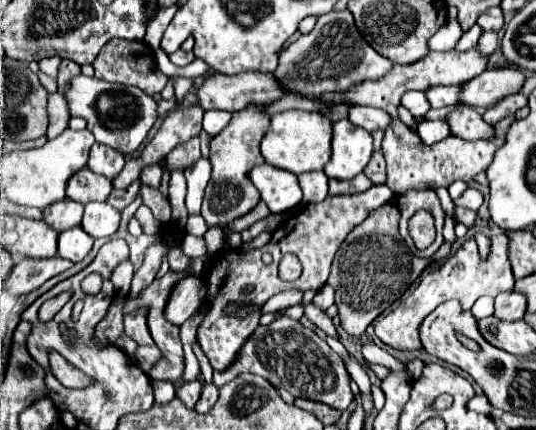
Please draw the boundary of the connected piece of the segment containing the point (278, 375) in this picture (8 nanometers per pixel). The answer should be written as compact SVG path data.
M281 317L267 327L257 327L237 353L233 367L225 369L225 373L213 373L213 385L221 387L227 381L235 379L239 373L257 373L269 383L285 387L293 397L321 401L339 411L345 411L353 399L349 387L351 377L345 369L343 359L319 335L289 317Z

